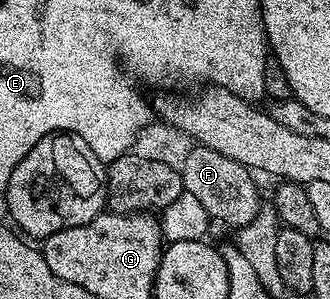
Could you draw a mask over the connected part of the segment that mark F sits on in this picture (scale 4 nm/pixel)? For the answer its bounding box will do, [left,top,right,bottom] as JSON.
[179,144,262,229]

